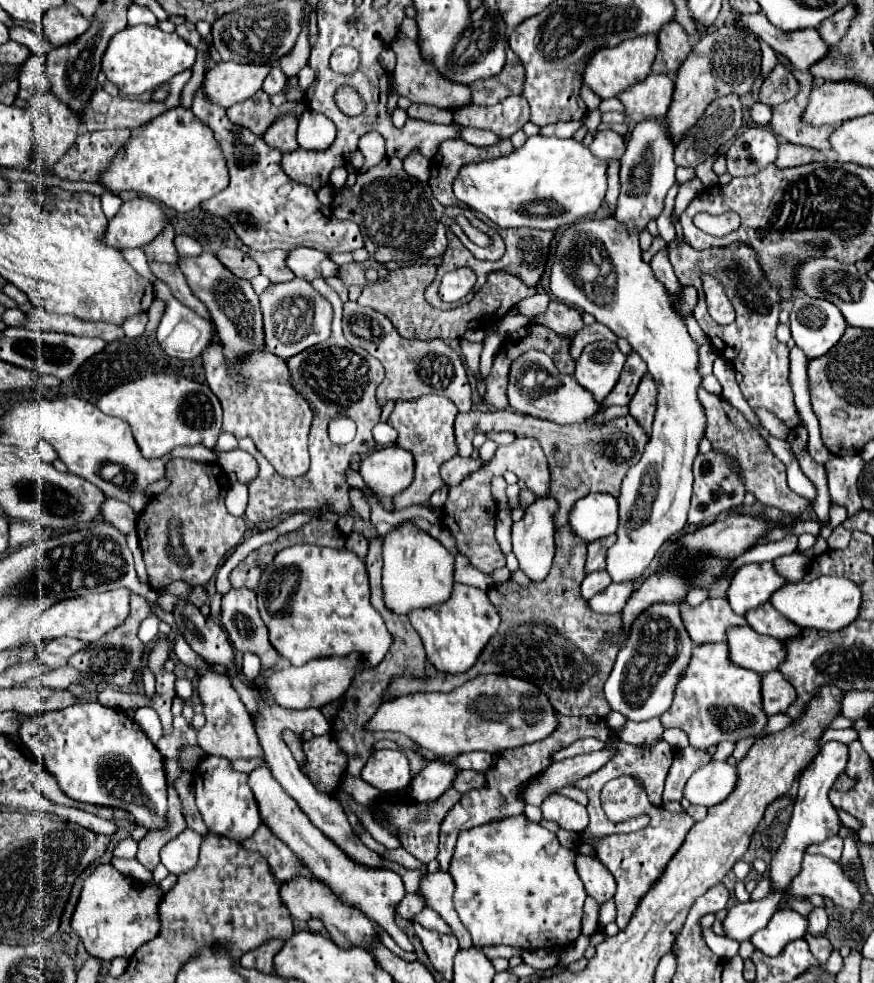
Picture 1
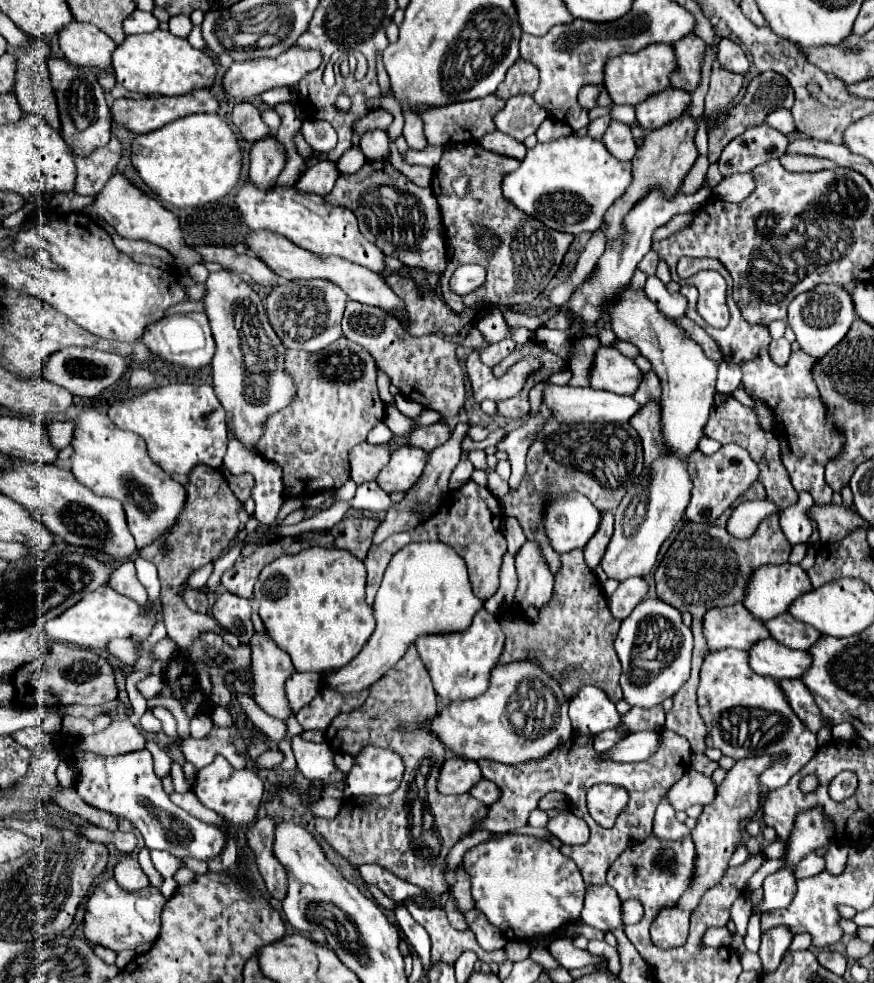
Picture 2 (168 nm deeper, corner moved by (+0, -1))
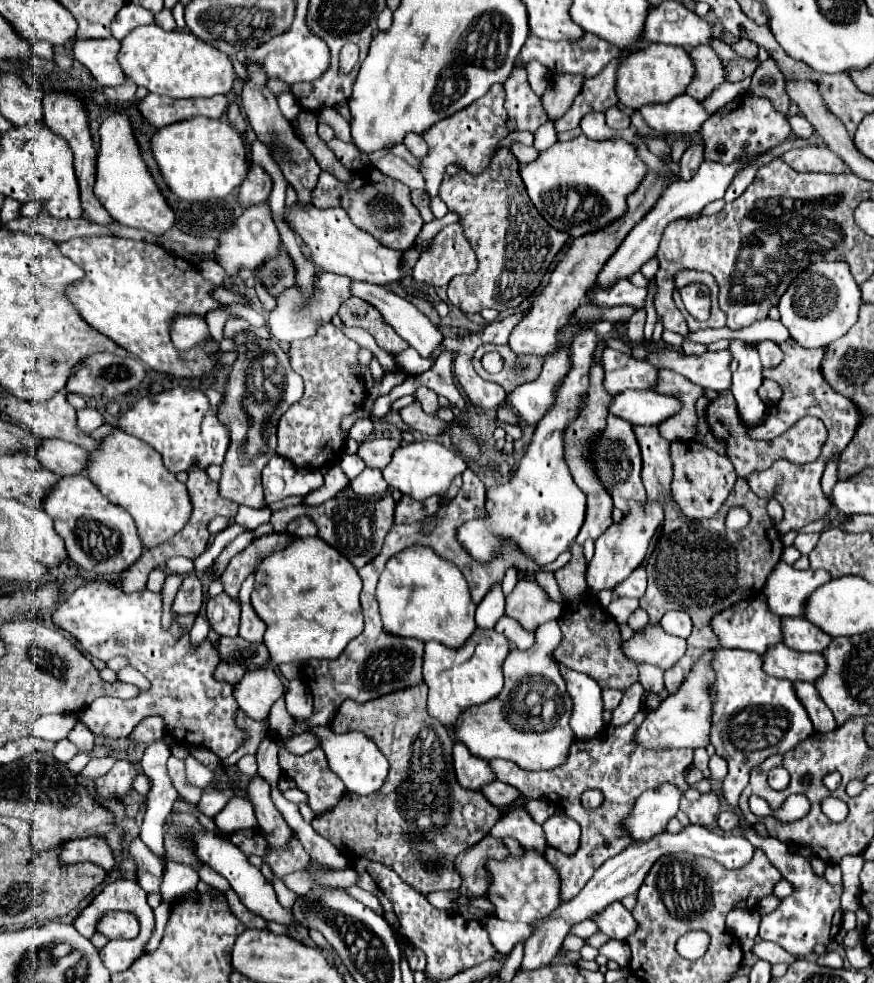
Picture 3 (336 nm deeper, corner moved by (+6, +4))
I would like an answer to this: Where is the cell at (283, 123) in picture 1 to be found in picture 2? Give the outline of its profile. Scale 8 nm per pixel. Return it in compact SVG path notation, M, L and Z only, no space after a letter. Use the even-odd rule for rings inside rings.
M274 138L254 142L250 150L250 182L260 190L274 188L284 162L284 148Z

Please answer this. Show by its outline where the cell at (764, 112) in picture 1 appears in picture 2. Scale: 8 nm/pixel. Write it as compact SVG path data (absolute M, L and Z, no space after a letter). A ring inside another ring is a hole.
M776 110L776 112L772 112L772 116L766 118L766 122L772 124L782 134L796 132L796 124L794 124L794 118L792 118L792 112L790 110Z

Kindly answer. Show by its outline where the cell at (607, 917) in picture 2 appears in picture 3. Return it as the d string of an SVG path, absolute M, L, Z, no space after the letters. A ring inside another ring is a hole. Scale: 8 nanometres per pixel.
M610 903L610 907L606 907L606 911L602 911L602 915L594 915L594 919L590 919L590 921L594 921L598 925L598 929L602 933L606 933L610 939L624 941L636 929L636 921L634 921L632 913L622 903Z

